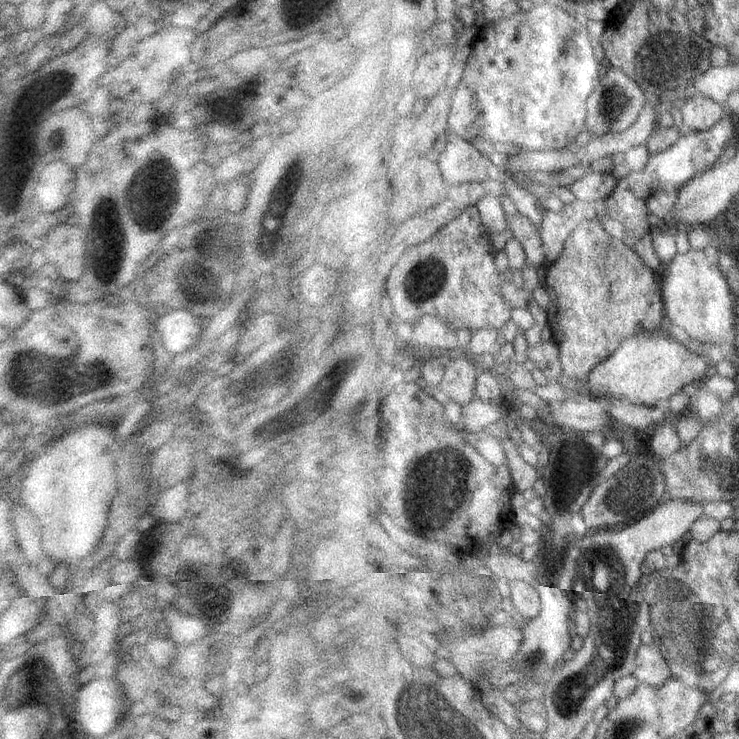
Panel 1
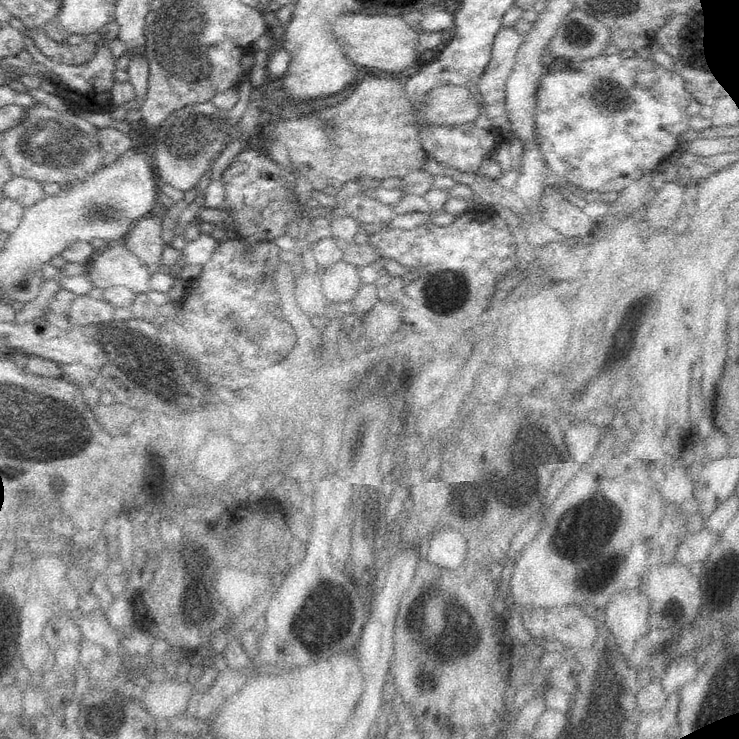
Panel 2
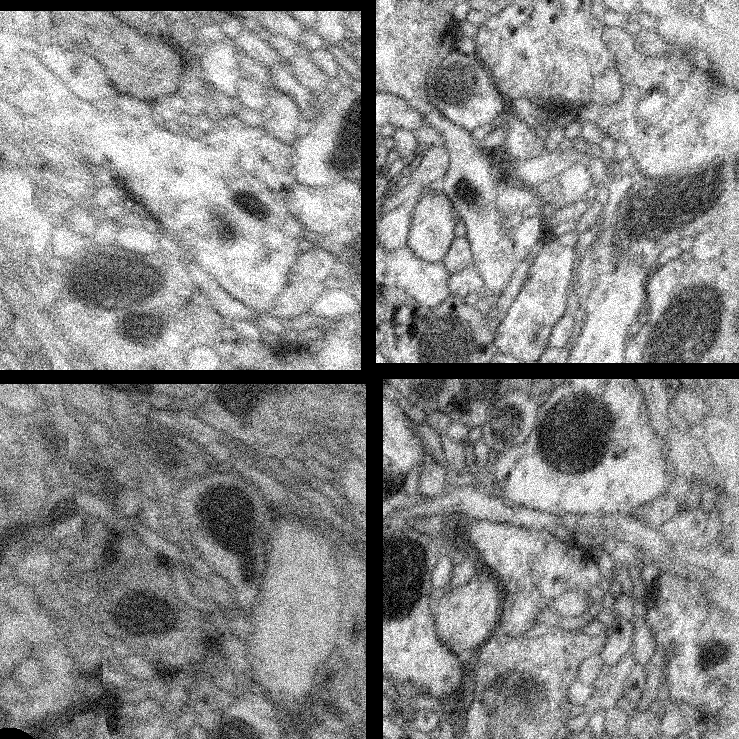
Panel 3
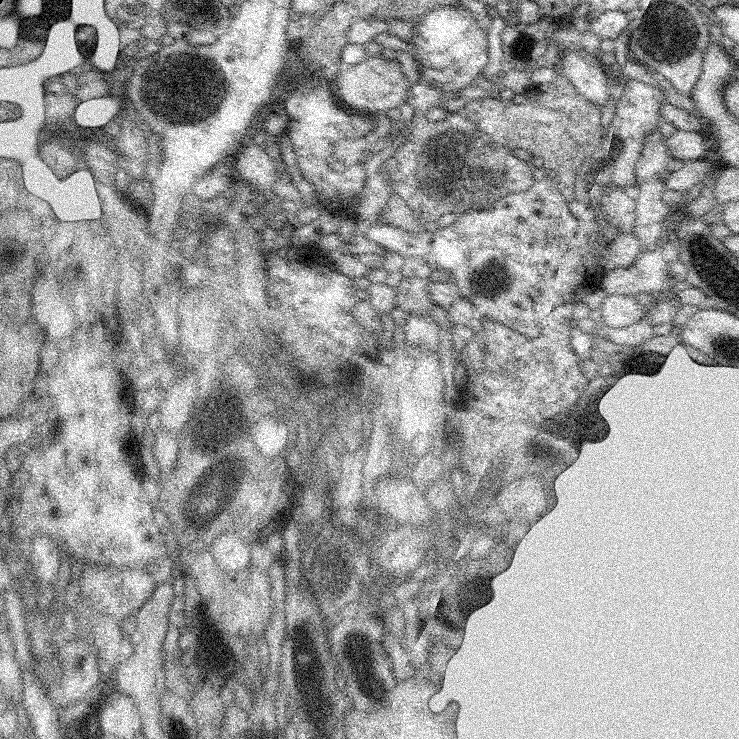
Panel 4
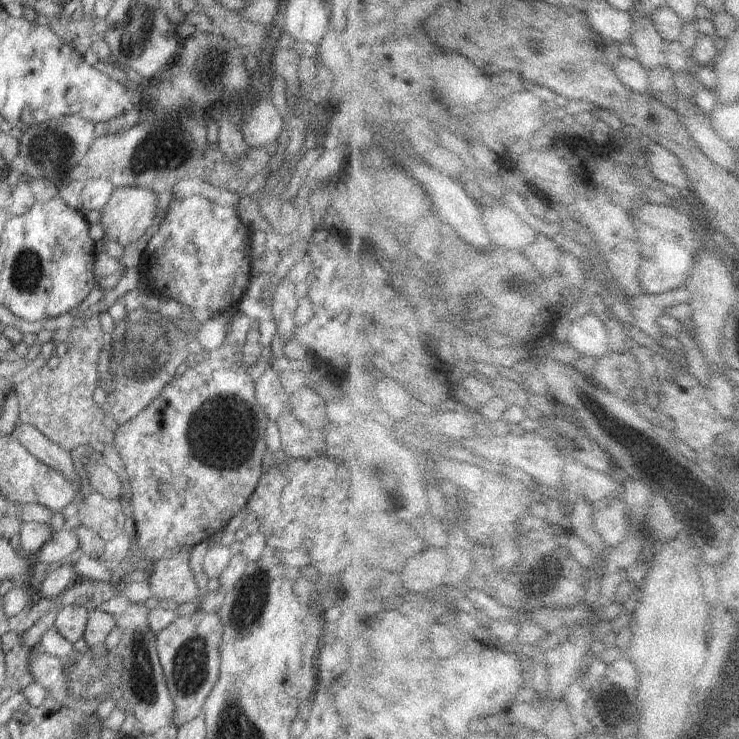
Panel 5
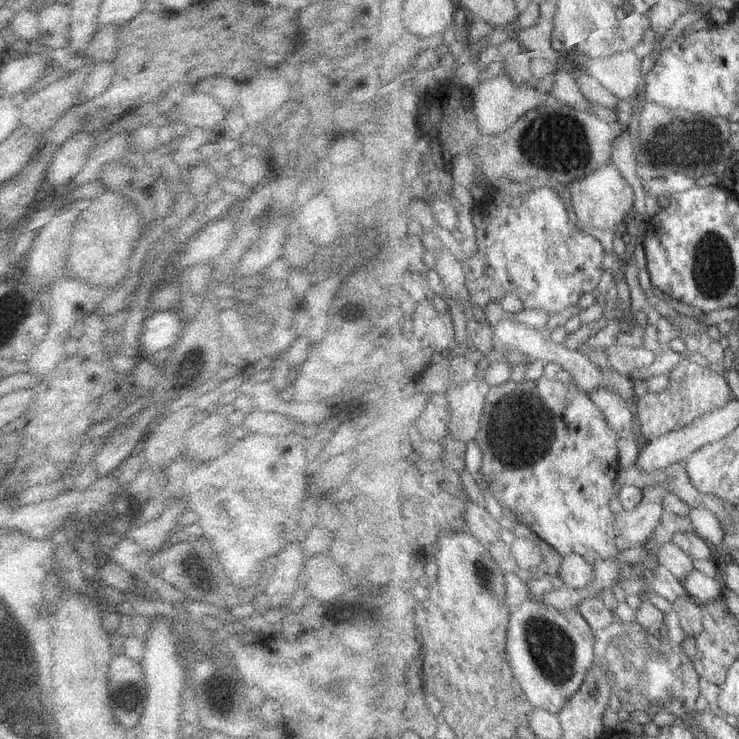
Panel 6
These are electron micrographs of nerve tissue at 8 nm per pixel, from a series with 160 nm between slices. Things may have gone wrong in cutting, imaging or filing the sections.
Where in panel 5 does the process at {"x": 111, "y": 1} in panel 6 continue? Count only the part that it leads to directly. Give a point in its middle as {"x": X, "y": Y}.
{"x": 614, "y": 26}

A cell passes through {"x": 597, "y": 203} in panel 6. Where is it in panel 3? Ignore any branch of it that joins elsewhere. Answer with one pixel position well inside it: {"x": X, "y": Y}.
{"x": 461, "y": 619}

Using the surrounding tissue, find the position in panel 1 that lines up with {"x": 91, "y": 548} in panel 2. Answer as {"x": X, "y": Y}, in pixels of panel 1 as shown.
{"x": 286, "y": 672}

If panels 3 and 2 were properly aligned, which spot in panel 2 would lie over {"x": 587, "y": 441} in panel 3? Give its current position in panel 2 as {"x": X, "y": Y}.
{"x": 606, "y": 115}

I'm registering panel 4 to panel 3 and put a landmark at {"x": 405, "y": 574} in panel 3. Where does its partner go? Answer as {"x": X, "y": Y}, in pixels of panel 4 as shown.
{"x": 394, "y": 2}

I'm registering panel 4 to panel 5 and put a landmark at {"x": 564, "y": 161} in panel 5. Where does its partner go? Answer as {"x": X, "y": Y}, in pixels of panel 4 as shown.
{"x": 88, "y": 449}

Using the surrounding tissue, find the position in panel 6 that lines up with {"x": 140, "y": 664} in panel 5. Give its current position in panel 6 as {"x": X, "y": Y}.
{"x": 609, "y": 660}

